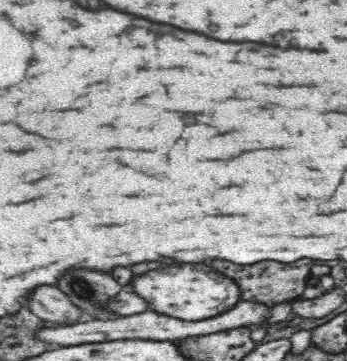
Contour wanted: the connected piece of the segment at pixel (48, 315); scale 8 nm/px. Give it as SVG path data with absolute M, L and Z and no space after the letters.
M41 285L33 289L27 305L37 317L43 317L45 321L75 323L81 315L81 311L69 301L69 297L53 285Z

